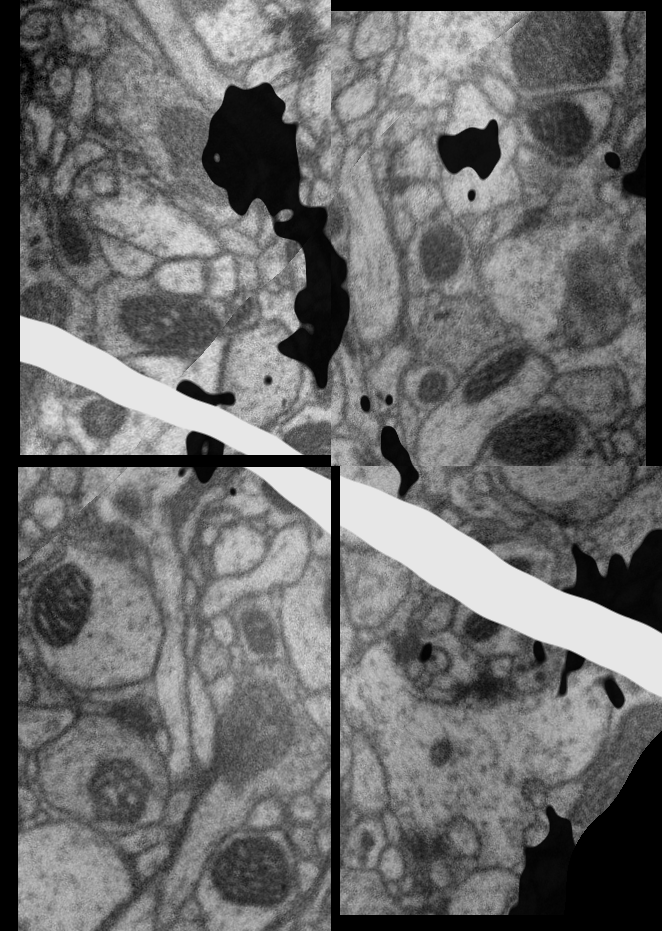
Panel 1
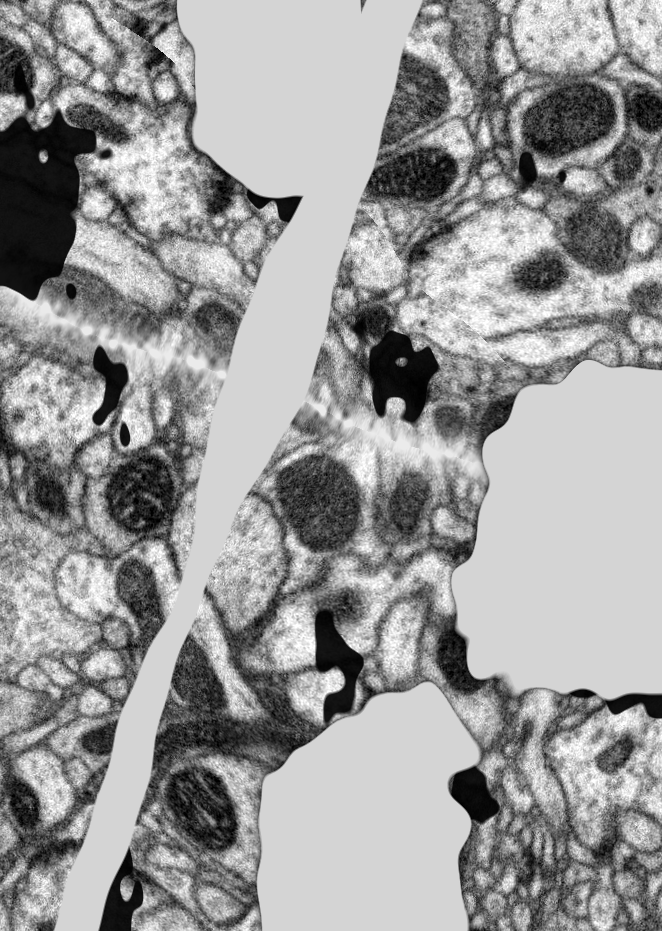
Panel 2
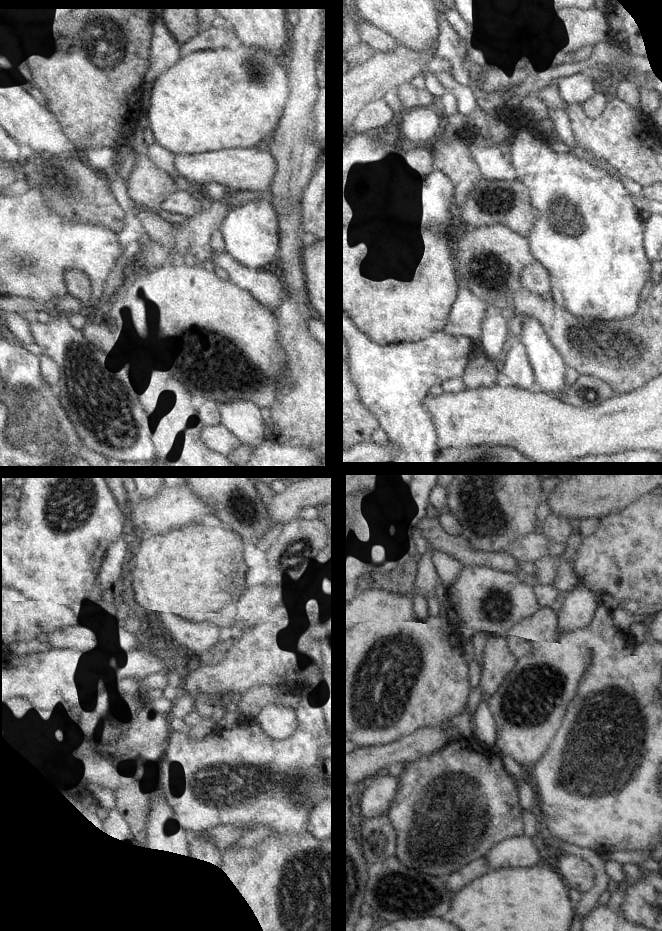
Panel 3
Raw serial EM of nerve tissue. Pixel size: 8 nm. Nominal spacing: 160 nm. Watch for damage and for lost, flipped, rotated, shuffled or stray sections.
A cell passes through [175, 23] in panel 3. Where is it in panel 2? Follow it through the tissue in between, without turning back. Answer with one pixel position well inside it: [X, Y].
[218, 906]

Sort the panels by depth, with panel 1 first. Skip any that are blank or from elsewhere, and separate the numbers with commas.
1, 2, 3

